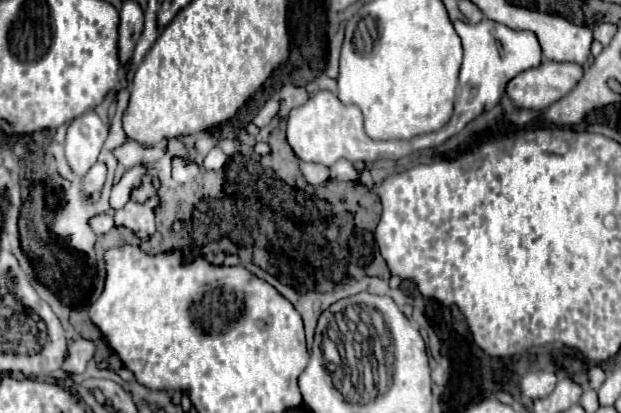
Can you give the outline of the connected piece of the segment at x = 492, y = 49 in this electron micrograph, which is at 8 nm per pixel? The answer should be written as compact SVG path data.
M481 21L477 25L457 25L457 33L463 41L463 65L461 75L481 73L481 75L497 75L499 91L503 91L503 85L507 79L513 79L517 73L537 67L541 61L541 47L537 37L531 31L513 31L507 25L495 23L495 21Z

